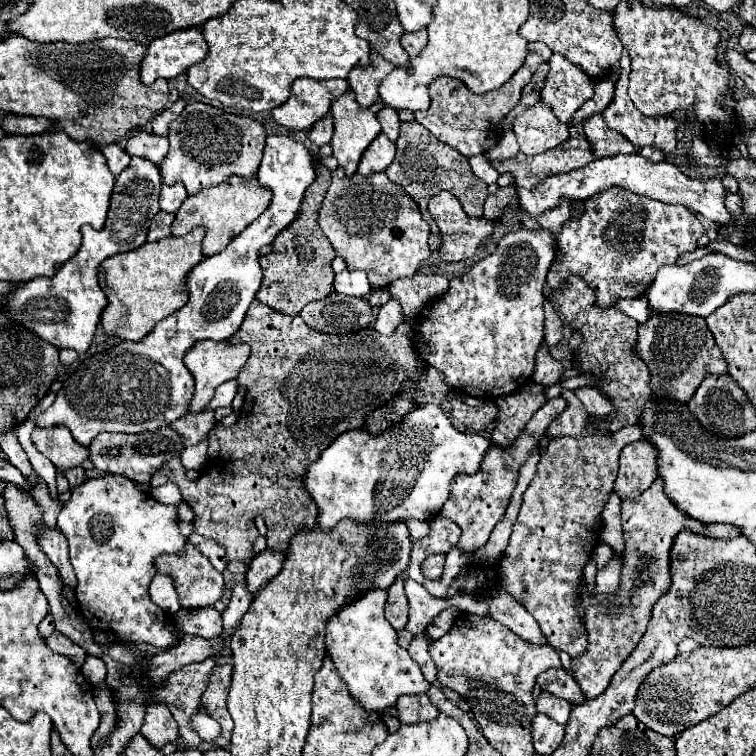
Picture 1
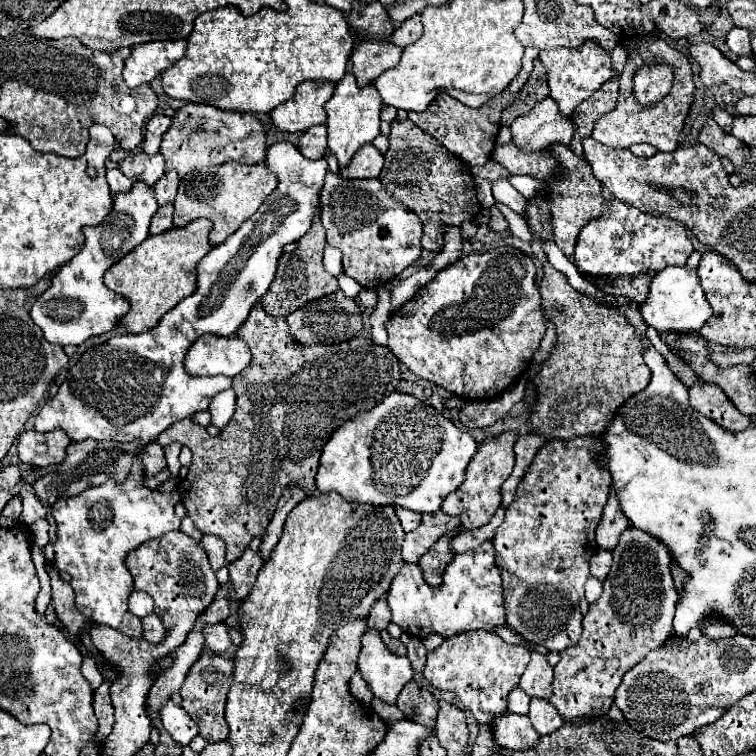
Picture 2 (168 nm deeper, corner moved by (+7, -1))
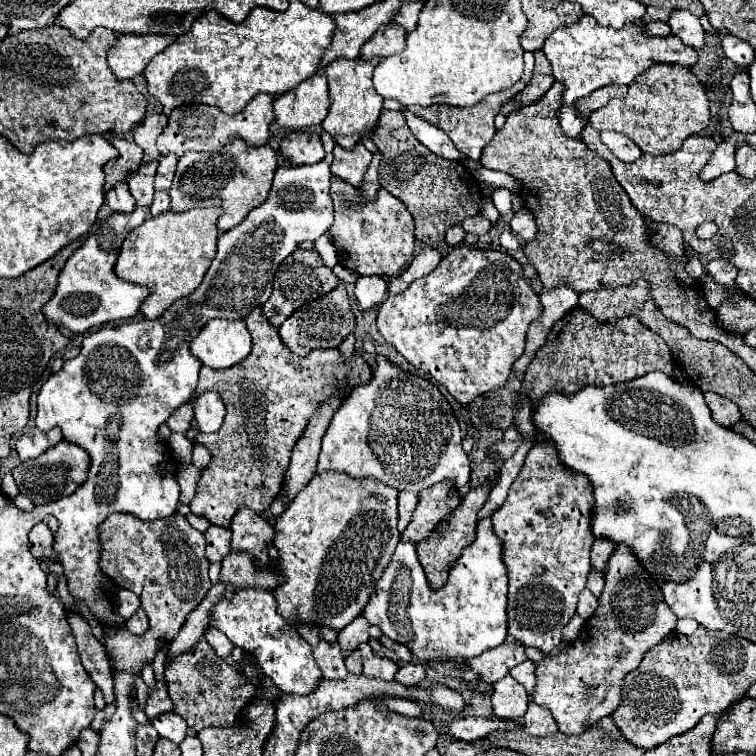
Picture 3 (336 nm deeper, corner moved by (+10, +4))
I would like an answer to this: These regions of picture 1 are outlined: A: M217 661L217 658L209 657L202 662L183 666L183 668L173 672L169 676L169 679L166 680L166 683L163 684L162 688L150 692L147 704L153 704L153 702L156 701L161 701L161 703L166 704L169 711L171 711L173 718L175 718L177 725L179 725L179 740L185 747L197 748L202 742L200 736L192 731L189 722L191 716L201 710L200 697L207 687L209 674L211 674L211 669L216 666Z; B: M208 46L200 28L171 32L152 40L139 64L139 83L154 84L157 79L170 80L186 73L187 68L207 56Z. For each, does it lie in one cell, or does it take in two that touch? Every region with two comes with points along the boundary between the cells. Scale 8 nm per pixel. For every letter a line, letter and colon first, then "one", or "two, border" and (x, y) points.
A: one
B: one

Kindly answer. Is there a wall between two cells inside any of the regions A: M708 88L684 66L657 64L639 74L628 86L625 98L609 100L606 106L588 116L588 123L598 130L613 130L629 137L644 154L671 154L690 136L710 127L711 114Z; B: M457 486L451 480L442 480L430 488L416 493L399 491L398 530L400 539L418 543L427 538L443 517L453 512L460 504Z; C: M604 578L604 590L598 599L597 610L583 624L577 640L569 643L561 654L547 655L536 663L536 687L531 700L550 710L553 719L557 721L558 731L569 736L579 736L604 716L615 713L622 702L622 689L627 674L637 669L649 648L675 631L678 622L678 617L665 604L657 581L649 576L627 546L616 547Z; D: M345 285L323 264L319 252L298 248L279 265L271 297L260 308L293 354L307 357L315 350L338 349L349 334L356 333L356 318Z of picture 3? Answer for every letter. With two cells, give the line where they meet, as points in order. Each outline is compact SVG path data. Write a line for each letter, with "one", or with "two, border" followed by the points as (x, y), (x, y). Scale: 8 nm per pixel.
A: one
B: two, border (418, 493), (417, 505), (410, 515), (409, 523), (401, 533)
C: one
D: two, border (339, 283), (327, 293), (301, 305), (277, 328)

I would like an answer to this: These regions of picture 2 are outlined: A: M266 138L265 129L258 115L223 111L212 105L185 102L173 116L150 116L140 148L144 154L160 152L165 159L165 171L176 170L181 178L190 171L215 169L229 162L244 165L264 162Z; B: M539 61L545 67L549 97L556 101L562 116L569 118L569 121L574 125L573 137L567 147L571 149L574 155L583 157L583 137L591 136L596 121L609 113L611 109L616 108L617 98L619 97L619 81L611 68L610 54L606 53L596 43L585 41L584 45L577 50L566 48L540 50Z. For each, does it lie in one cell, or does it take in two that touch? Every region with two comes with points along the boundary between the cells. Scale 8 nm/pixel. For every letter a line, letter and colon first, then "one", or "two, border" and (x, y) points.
A: two, border (171, 116), (170, 124), (161, 137), (158, 147), (159, 151)
B: two, border (615, 77), (606, 80), (569, 117)

